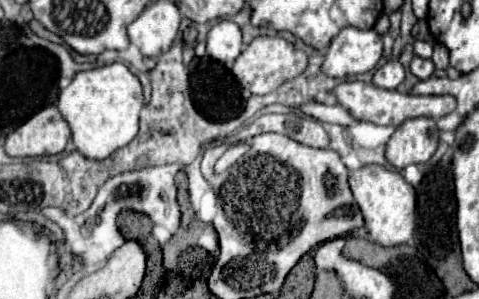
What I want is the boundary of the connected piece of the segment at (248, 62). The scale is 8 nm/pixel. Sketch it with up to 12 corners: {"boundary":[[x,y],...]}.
{"boundary":[[258,36],[234,62],[244,96],[300,76],[308,56],[280,36]]}

